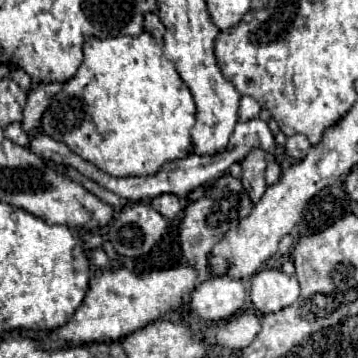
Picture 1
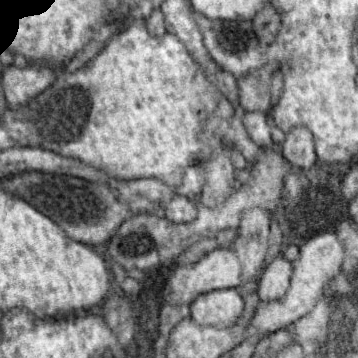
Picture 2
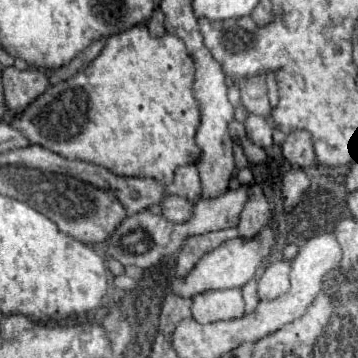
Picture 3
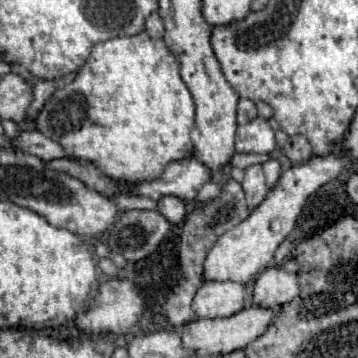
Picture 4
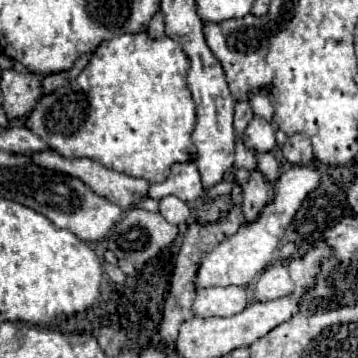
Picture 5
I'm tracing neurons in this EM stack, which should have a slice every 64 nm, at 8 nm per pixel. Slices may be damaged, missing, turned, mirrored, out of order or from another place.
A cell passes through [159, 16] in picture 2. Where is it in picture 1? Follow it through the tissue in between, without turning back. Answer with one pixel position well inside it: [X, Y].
[154, 27]

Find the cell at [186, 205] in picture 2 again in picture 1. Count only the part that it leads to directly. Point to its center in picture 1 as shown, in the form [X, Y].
[170, 206]

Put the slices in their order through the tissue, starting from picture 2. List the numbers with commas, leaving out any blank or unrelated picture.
2, 3, 5, 4, 1

